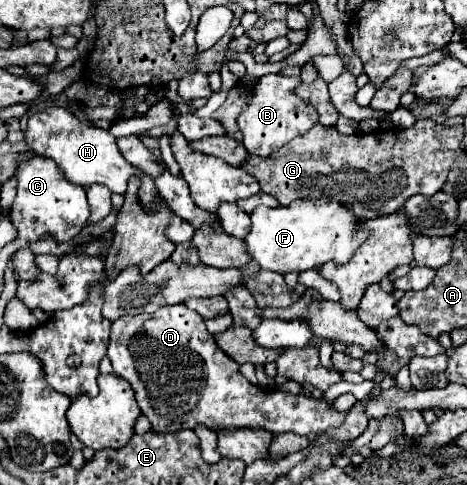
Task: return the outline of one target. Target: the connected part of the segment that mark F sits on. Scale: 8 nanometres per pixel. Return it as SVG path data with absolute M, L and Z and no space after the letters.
M295 200L289 206L255 208L251 212L251 230L245 236L245 246L251 258L265 270L289 274L305 272L325 262L343 264L351 260L359 244L369 236L359 230L359 222L337 200Z

